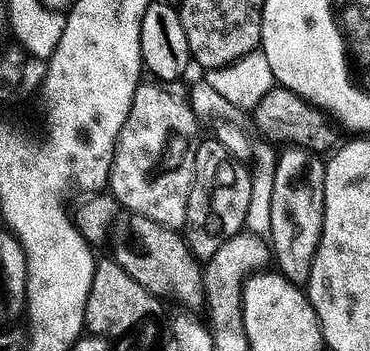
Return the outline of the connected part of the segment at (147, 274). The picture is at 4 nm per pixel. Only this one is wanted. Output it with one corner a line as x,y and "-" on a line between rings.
127,214
116,221
109,244
111,248
115,247
113,259
155,297
172,296
177,303
184,304
187,310
204,307
204,269
191,253
186,239
176,229
161,226
144,216

